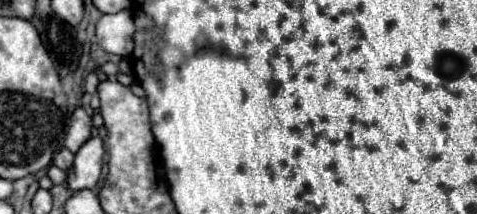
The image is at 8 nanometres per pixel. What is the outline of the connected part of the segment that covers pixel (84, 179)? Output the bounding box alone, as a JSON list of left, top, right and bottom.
[67,137,103,191]

